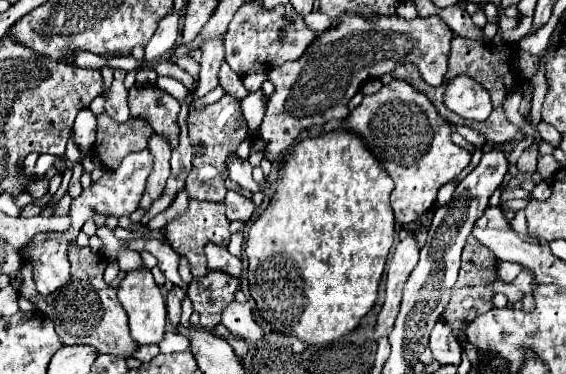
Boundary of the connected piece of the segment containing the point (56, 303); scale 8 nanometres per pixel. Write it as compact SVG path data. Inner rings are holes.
M90 247L78 249L78 263L72 265L72 279L64 287L60 287L56 293L40 295L32 281L32 263L24 263L20 267L20 273L22 273L20 297L26 297L36 305L40 313L52 317L52 321L58 325L56 333L60 335L64 345L92 345L100 353L130 357L138 345L130 337L124 307L116 297L118 289L104 283L104 277L102 277L104 267L106 267L106 261L96 253L92 253Z

